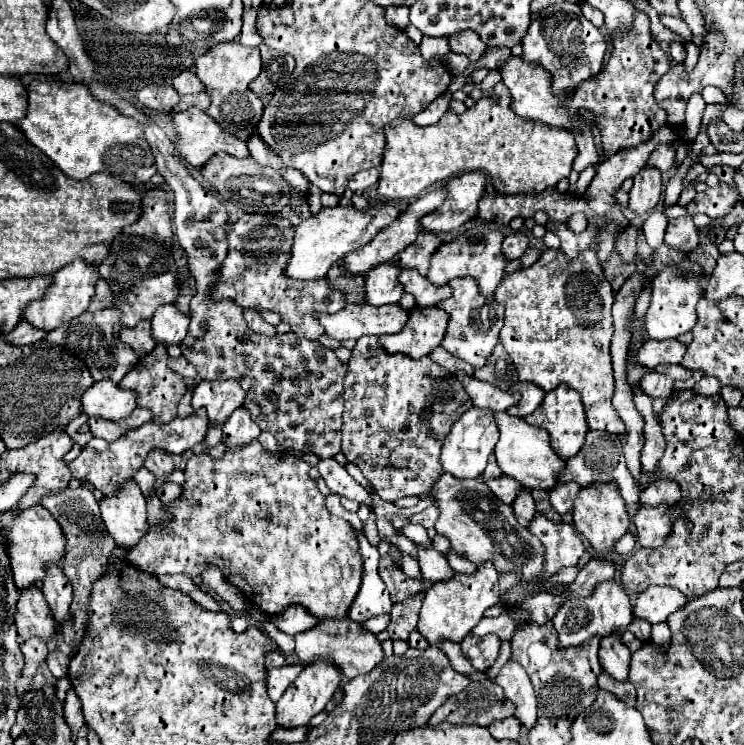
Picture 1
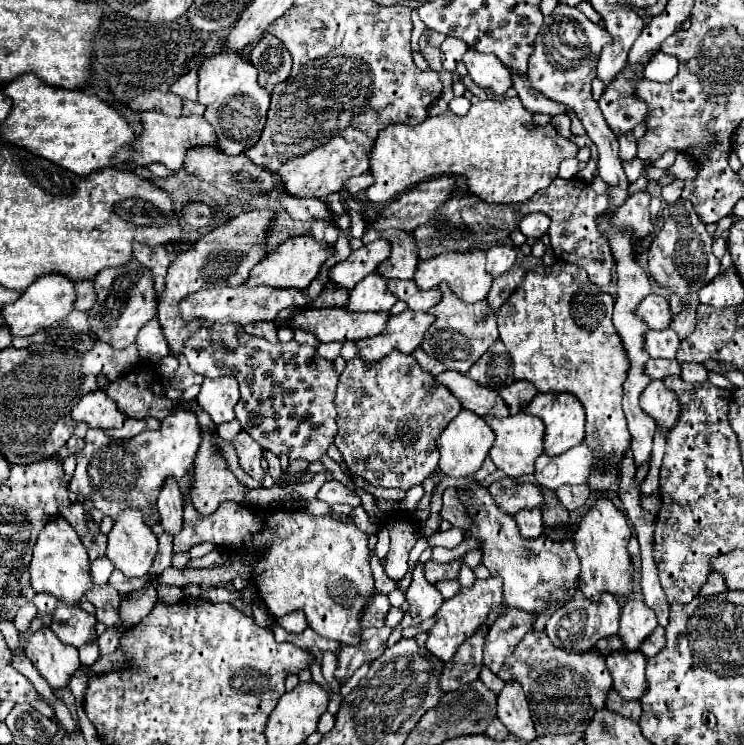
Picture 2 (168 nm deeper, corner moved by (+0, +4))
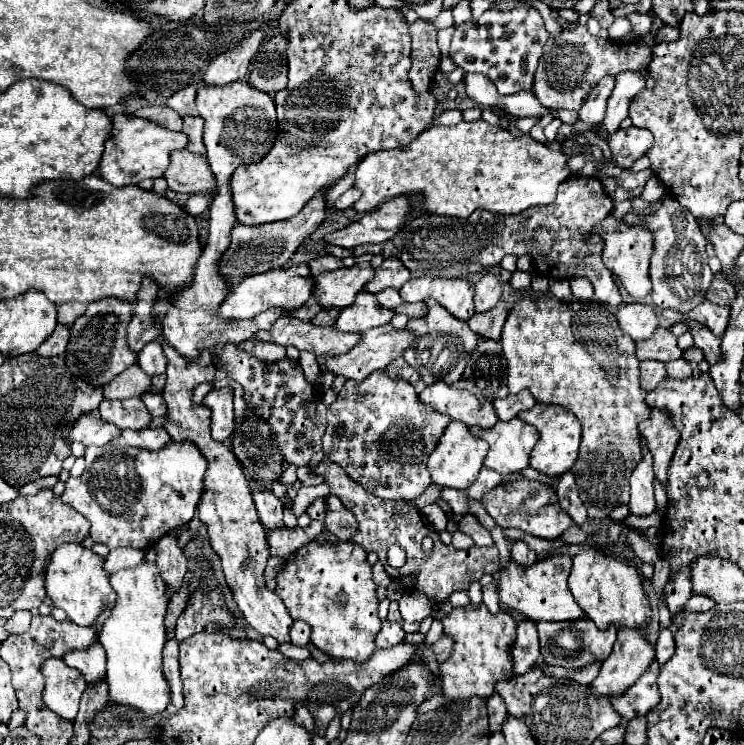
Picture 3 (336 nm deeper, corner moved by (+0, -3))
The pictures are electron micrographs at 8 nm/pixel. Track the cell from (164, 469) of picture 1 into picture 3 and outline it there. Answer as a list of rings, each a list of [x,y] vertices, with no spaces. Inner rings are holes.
[[[168,533],[154,547],[158,551],[156,565],[160,567],[162,579],[170,587],[178,589],[182,585],[184,573],[188,571],[188,557],[186,557],[184,549],[178,543],[178,535],[176,533]]]

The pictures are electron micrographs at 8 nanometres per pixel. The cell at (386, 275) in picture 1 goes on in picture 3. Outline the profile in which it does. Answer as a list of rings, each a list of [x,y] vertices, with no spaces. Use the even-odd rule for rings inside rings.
[[[360,291],[354,299],[354,303],[346,309],[342,309],[338,321],[336,321],[336,329],[338,331],[352,331],[352,333],[364,333],[372,327],[380,327],[390,323],[390,319],[394,317],[392,311],[380,307],[380,303],[376,303],[376,295],[368,293],[368,291]]]

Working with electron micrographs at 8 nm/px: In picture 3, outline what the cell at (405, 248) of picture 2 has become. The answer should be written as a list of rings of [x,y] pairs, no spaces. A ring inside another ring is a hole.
[[[388,257],[384,259],[384,263],[376,269],[376,275],[372,281],[366,283],[366,291],[370,293],[378,293],[382,289],[400,289],[406,281],[410,279],[410,271],[400,263],[400,259],[396,257]]]

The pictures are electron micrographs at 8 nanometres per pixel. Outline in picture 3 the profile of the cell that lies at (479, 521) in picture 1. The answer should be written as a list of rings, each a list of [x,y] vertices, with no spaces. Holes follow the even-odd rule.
[[[558,553],[546,559],[536,561],[530,567],[518,565],[510,559],[498,573],[498,595],[500,595],[500,609],[502,611],[516,611],[526,619],[540,623],[540,621],[572,621],[584,617],[584,611],[574,601],[572,593],[568,591],[568,575],[572,569],[572,557],[566,553]]]

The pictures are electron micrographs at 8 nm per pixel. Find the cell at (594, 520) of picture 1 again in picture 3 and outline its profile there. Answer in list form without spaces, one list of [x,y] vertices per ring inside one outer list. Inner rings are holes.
[[[590,545],[574,557],[568,585],[586,617],[592,619],[598,629],[616,625],[620,629],[636,627],[644,631],[650,619],[650,605],[642,591],[642,577],[638,571],[640,569],[630,559],[608,555],[596,545]]]

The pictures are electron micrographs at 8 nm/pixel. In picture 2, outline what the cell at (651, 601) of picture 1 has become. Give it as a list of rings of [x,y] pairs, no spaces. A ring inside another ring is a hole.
[[[626,600],[622,606],[620,616],[620,630],[618,636],[622,640],[624,652],[636,652],[640,650],[640,644],[652,634],[652,630],[658,626],[654,610],[648,608],[640,600]]]

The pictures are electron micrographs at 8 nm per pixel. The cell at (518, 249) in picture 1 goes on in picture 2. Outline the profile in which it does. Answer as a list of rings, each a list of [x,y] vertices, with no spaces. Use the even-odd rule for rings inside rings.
[[[496,244],[490,246],[486,252],[486,268],[492,278],[506,274],[514,262],[516,262],[516,248],[512,248],[510,244]]]

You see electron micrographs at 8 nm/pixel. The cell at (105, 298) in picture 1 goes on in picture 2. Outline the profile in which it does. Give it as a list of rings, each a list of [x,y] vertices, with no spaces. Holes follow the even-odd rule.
[[[82,280],[74,284],[76,288],[76,310],[90,310],[96,304],[96,294],[94,294],[94,282],[92,280]]]

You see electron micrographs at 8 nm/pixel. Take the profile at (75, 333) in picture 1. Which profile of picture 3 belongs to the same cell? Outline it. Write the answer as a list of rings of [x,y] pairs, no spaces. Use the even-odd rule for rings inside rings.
[[[58,325],[54,329],[54,333],[36,349],[38,355],[42,357],[54,357],[54,355],[64,355],[66,351],[66,345],[68,345],[68,339],[70,339],[70,327],[66,325]]]

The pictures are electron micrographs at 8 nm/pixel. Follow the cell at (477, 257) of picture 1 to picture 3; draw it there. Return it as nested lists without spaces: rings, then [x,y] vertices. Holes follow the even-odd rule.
[[[424,275],[424,277],[410,279],[408,283],[404,283],[404,287],[400,289],[400,295],[408,303],[426,301],[426,297],[434,297],[444,309],[448,309],[454,317],[462,321],[468,321],[474,315],[474,283],[466,279],[446,279],[446,277],[426,277]]]

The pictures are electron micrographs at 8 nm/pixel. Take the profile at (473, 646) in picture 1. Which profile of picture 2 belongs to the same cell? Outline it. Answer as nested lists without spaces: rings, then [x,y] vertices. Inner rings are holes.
[[[506,610],[500,620],[496,620],[484,642],[484,666],[488,666],[494,674],[502,668],[504,660],[512,654],[512,648],[528,634],[534,632],[534,616],[520,610]]]

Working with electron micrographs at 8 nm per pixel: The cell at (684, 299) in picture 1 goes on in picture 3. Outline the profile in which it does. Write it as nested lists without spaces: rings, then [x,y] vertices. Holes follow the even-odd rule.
[[[632,303],[622,305],[616,313],[616,319],[620,323],[620,329],[630,335],[634,341],[642,341],[654,335],[654,331],[660,327],[658,315],[650,305]]]

